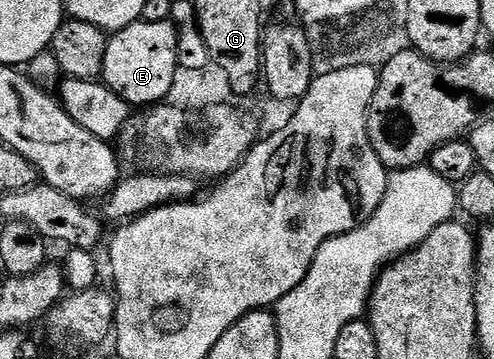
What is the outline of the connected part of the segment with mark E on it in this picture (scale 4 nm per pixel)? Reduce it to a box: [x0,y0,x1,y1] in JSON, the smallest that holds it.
[103,20,178,106]

